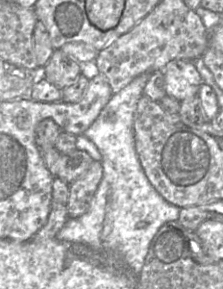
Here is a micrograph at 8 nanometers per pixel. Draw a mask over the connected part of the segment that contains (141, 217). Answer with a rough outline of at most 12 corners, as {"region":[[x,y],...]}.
{"region":[[151,74],[114,93],[83,133],[101,155],[88,210],[55,236],[141,269],[181,210],[152,186],[134,145]]}

